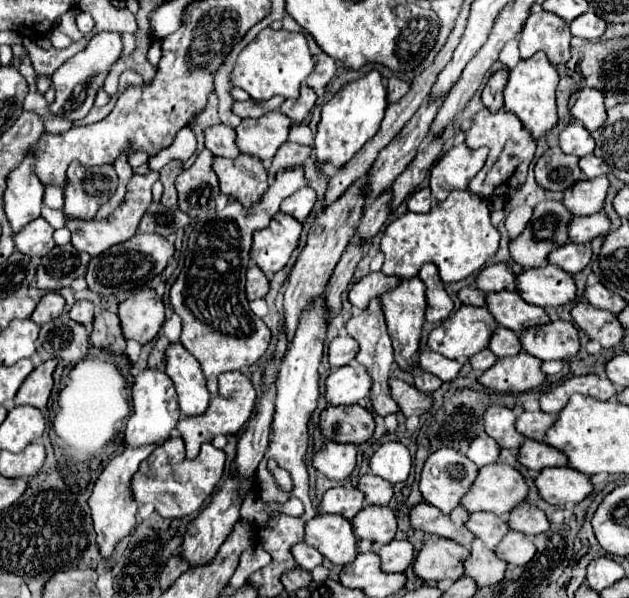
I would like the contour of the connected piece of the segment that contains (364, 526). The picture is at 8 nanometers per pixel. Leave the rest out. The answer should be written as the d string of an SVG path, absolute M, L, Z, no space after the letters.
M366 506L350 520L358 538L388 544L396 534L396 518L388 506Z

